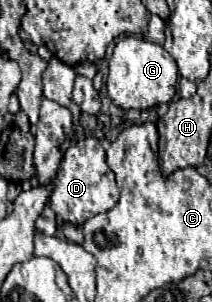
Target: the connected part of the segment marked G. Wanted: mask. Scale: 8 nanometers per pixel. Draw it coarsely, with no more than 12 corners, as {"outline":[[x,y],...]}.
{"outline":[[124,37],[110,57],[108,97],[150,109],[176,95],[172,55]]}

